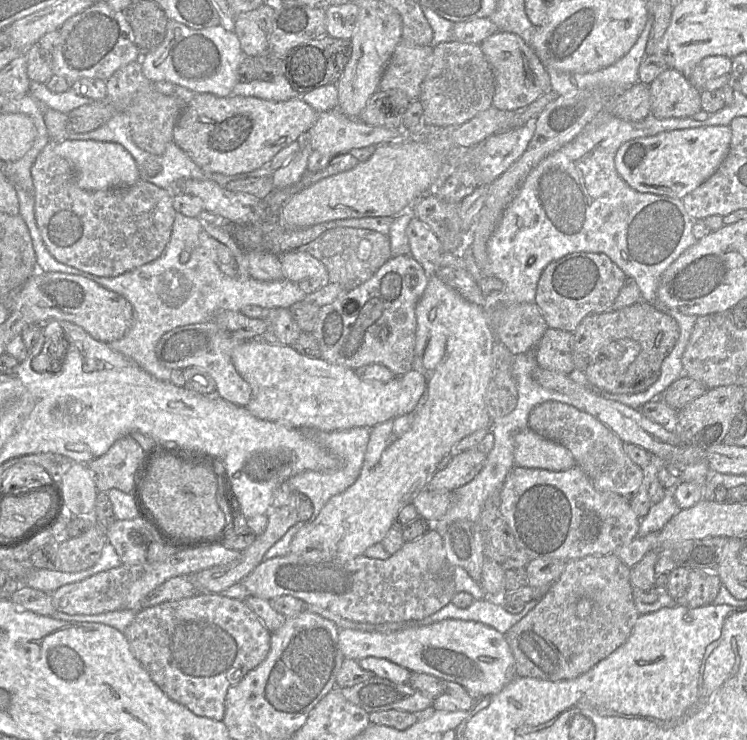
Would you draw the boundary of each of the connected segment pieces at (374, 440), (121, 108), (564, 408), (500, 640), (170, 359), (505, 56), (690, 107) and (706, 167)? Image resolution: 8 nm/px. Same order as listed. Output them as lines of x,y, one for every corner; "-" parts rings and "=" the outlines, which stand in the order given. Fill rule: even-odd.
431,272
429,275
428,285
416,305
415,314
417,325
414,361
411,370
399,377
401,391
396,416
371,428
370,439
359,477
344,492
331,497
317,517
302,524
301,528
292,539
288,554
298,555
306,559
335,558
341,560
350,560
364,555
367,548
377,543
381,543
388,531
392,528
393,520
398,515
399,511
406,504
411,503
411,500
418,492
426,488
430,478
438,471
437,466
441,459
448,453
451,453
452,456
457,454
454,451
454,447
459,441
478,430
484,429
489,430
490,432
492,419
488,415
486,409
485,394
492,374
492,350
494,343
496,342
496,337
490,324
490,319
483,310
483,307
466,300
456,290
445,284
=
141,61
118,69
105,83
107,99
119,113
126,114
130,121
131,136
135,144
151,154
163,154
167,144
173,140
173,130
185,107
184,101
156,91
153,83
143,75
=
547,401
531,411
528,428
567,448
597,491
615,493
631,500
645,482
645,472
625,454
623,442
603,423
584,411
557,401
=
445,619
428,626
379,633
340,629
339,646
347,659
385,658
412,672
433,675
463,686
477,699
500,692
517,675
515,660
506,637
485,624
=
208,321
208,322
204,322
204,323
197,323
197,324
191,324
191,325
186,325
186,326
182,326
182,327
177,327
171,331
169,331
168,333
164,334
161,339
159,340
157,346
156,346
156,355
158,360
160,361
161,364
163,364
164,366
166,366
167,368
173,370
173,369
186,369
189,367
200,367
203,368
204,370
206,370
214,379
215,384
216,384
216,391
217,393
225,400
230,401
238,406
242,406
242,407
246,407
247,404
249,403
250,399
251,399
251,387
250,385
240,376
240,374
238,373
238,371
236,370
234,363
232,361
232,351
233,349
240,344
241,342
245,342
245,341
239,341
236,340
235,338
233,338
232,336
230,336
228,333
226,333
225,331
223,331
214,321
=
497,31
480,44
494,74
492,106
498,110
521,109
551,90
550,77
533,49
518,35
=
676,69
661,73
649,89
651,114
658,119
689,118
702,110
701,91
=
706,126
630,140
617,150
615,168
638,192
682,199
716,172
728,155
731,136
730,126

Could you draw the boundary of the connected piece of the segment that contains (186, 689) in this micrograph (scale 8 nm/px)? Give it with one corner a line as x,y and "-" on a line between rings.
196,594
189,598
175,601
168,601
136,612
131,624
123,632
129,643
130,650
134,657
148,672
150,678
159,688
172,700
186,706
197,716
203,716
215,721
222,721
225,714
225,699
228,689
241,681
251,670
255,669
267,657
271,647
271,632
265,627
259,617
245,603
245,601
232,599
220,594

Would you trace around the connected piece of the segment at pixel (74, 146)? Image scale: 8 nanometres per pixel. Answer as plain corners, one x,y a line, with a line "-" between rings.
66,140
56,143
54,150
71,163
76,175
76,182
83,190
94,192
128,187
140,180
134,158
120,144
93,140

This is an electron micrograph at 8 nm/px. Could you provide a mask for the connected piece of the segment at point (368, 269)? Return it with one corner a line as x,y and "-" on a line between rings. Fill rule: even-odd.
339,227
327,230
312,242
295,251
310,254
324,264
330,283
338,283
348,291
368,281
391,257
388,235
362,229

